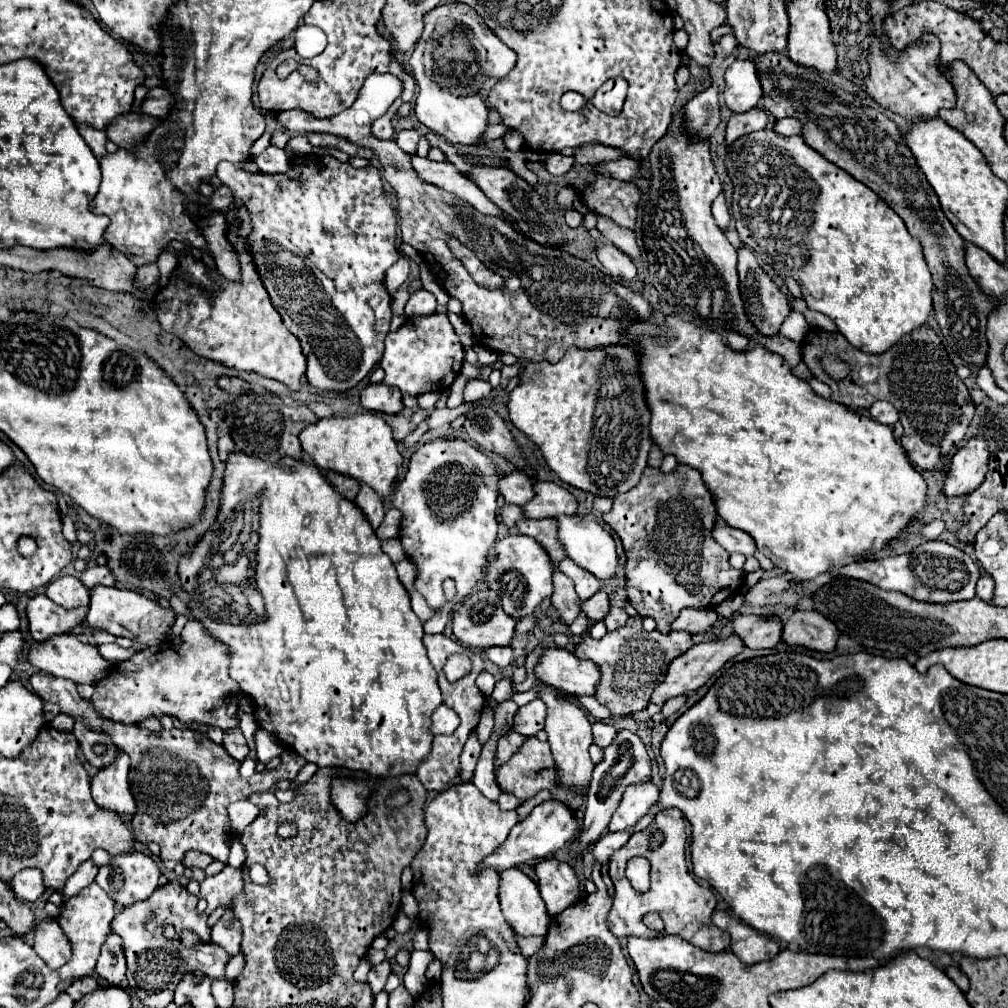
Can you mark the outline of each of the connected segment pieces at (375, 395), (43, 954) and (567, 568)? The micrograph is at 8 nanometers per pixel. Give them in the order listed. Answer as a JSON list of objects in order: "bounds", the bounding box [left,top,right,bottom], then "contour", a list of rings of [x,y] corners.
[{"bounds":[360,384,402,414],"contour":[[[368,384],[360,394],[360,404],[372,412],[398,414],[402,406],[402,392],[386,384]]]},{"bounds":[34,920,72,970],"contour":[[[42,920],[36,924],[34,950],[54,970],[64,966],[72,956],[70,942],[64,936],[64,932],[56,920]]]},{"bounds":[558,558,600,600],"contour":[[[564,558],[558,564],[558,570],[574,582],[580,600],[588,600],[590,596],[594,596],[600,590],[600,580],[596,576],[590,576],[590,572],[586,572],[584,568],[578,568],[578,564],[574,564],[574,560],[570,560],[570,558]]]}]

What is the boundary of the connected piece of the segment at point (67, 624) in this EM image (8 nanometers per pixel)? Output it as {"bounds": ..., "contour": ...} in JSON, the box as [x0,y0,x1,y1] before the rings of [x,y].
{"bounds":[26,594,84,642],"contour":[[[36,594],[30,598],[26,606],[30,632],[36,642],[44,642],[50,636],[66,634],[76,624],[84,622],[84,608],[66,610],[52,600],[46,600],[44,594]]]}

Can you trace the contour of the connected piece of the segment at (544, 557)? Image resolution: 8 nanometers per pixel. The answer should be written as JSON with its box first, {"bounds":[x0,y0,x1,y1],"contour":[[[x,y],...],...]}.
{"bounds":[486,534,554,618],"contour":[[[508,534],[506,538],[498,540],[494,546],[494,552],[496,556],[490,560],[488,574],[486,574],[488,588],[492,588],[500,596],[506,614],[514,618],[524,618],[534,614],[536,606],[546,596],[552,594],[554,566],[548,552],[542,550],[542,546],[538,546],[534,538],[520,536],[520,534],[518,536]]]}

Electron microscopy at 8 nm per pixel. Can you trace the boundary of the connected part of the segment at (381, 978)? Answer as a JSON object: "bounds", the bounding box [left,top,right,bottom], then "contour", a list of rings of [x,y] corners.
{"bounds":[368,960,392,994],"contour":[[[388,960],[376,964],[376,966],[370,970],[370,974],[368,974],[368,984],[370,984],[370,988],[372,988],[374,994],[378,994],[378,992],[384,988],[386,978],[390,976],[390,972],[392,972],[392,968],[390,968],[390,962],[388,962]]]}

